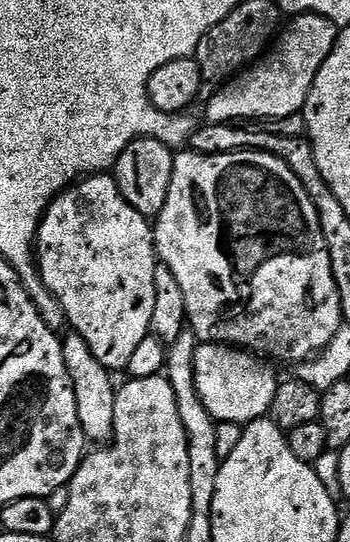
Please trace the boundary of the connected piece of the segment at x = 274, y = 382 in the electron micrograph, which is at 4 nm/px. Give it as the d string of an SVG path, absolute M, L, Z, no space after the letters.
M199 343L196 349L196 389L204 409L218 423L247 424L270 415L280 382L265 358L224 343Z

